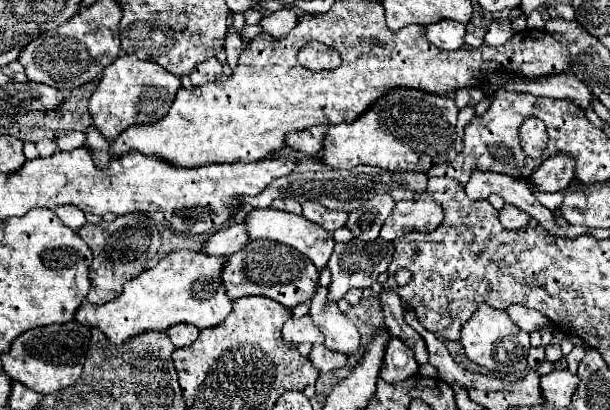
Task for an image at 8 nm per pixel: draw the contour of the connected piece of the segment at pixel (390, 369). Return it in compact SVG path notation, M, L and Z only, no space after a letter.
M391 337L381 367L381 379L385 379L387 383L395 383L413 377L415 373L417 373L417 363L413 351L407 345L403 345L403 341L399 341L397 337Z

